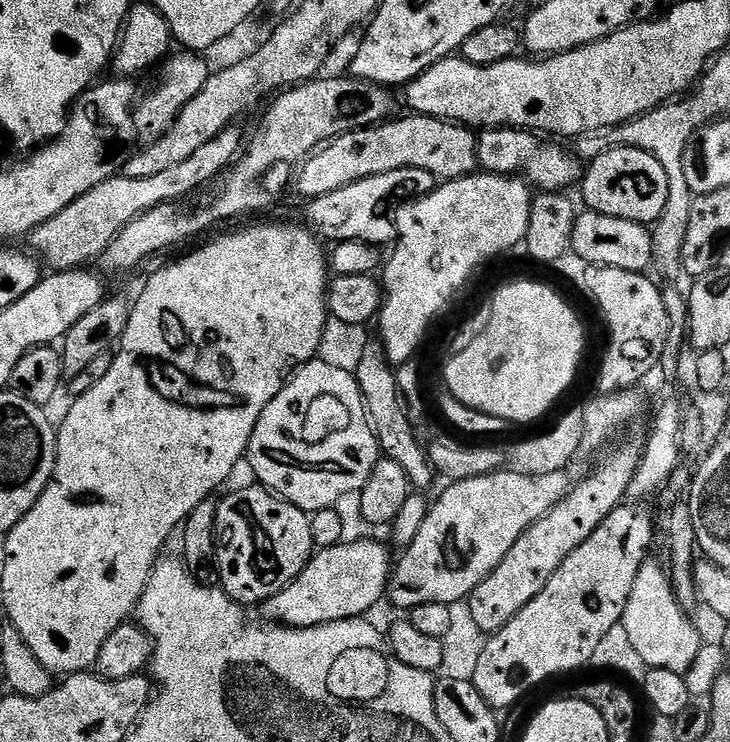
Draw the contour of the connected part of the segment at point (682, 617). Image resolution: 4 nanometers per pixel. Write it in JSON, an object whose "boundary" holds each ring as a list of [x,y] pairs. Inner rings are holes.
{"boundary":[[[645,560],[638,570],[638,578],[634,578],[634,590],[630,590],[630,598],[624,607],[622,625],[630,646],[638,652],[646,669],[674,670],[684,674],[698,657],[702,638],[692,625],[689,613],[676,601],[665,565],[655,564],[654,560]]]}

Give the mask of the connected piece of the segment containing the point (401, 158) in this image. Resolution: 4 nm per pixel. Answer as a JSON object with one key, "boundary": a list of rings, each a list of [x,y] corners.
{"boundary":[[[407,115],[401,120],[389,118],[383,124],[344,132],[335,140],[329,140],[299,165],[300,173],[297,176],[295,173],[294,188],[296,184],[304,198],[311,198],[342,190],[342,186],[350,186],[378,174],[390,174],[390,170],[426,170],[440,182],[471,176],[477,171],[478,136],[473,129],[439,120],[437,116]]]}

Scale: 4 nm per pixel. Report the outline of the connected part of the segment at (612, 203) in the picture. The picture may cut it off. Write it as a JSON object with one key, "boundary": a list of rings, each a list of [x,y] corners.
{"boundary":[[[617,146],[615,148],[605,148],[598,158],[594,158],[583,169],[582,185],[584,184],[584,200],[589,209],[594,212],[601,212],[614,218],[626,218],[630,222],[638,222],[645,226],[657,221],[666,210],[668,196],[668,179],[666,170],[658,158],[646,154],[646,150],[637,148],[625,148]]]}

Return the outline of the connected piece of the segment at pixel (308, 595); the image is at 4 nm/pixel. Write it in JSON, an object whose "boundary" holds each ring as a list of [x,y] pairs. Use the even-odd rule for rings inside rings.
{"boundary":[[[350,540],[338,543],[333,548],[319,549],[298,574],[298,578],[294,578],[281,592],[264,601],[263,619],[273,624],[282,624],[285,628],[309,628],[339,620],[355,620],[368,614],[380,599],[383,601],[394,567],[394,556],[388,553],[389,545],[379,544],[376,540]]]}

